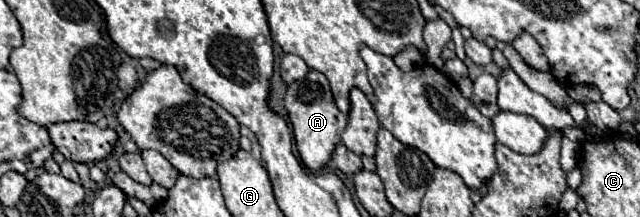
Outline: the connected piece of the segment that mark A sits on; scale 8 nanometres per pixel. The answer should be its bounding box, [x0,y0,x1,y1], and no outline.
[285,71,347,171]

